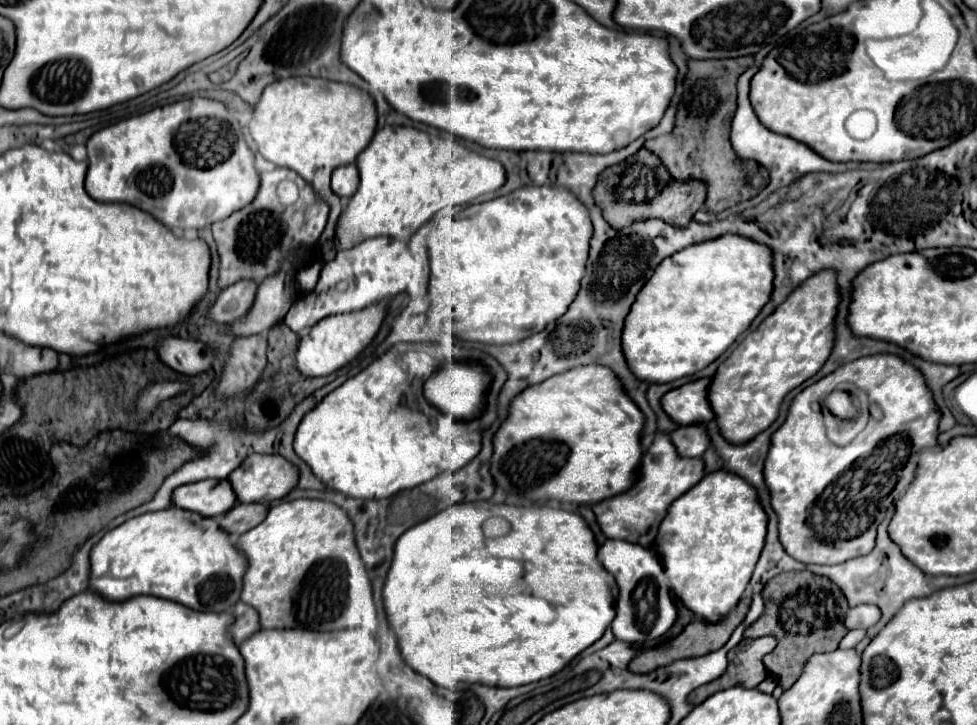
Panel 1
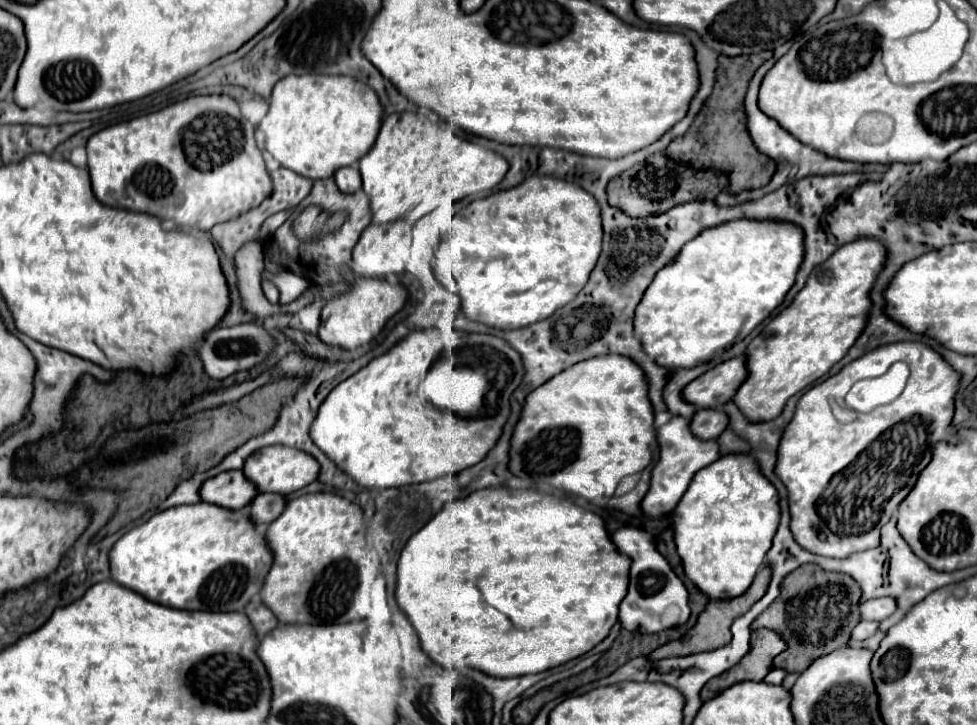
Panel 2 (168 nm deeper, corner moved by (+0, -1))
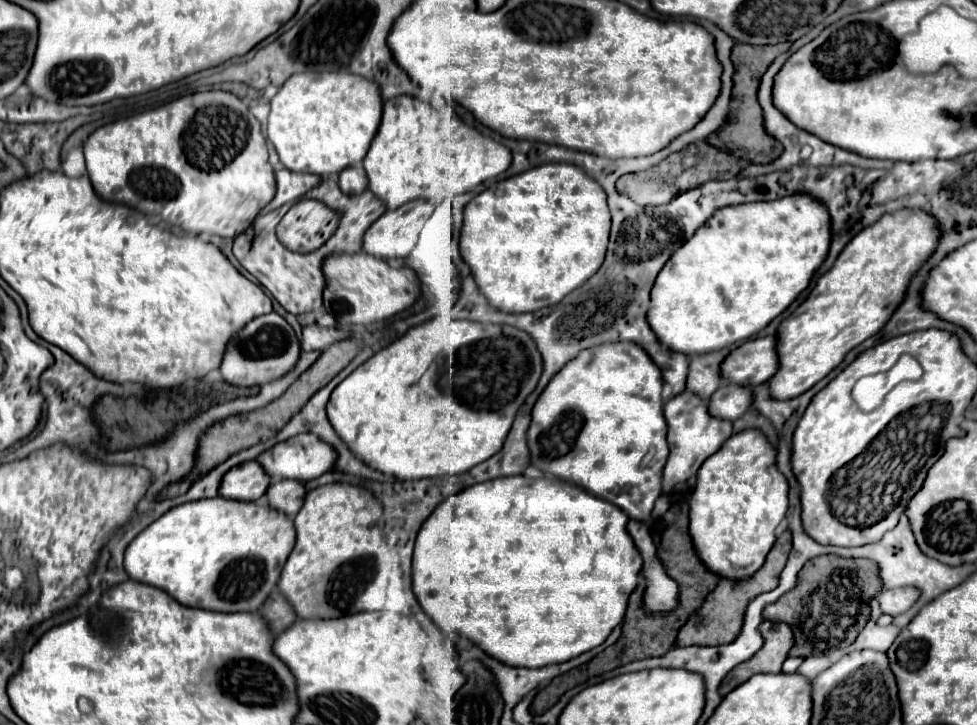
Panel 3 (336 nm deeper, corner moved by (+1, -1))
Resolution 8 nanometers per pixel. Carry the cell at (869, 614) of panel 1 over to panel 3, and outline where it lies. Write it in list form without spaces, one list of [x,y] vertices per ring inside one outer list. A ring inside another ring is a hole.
[[[902,587],[902,589],[890,589],[878,595],[878,603],[882,613],[886,615],[900,615],[906,609],[910,609],[914,605],[914,601],[918,599],[918,591],[914,587]]]

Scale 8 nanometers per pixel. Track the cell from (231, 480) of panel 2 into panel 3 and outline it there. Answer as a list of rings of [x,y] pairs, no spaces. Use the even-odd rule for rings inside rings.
[[[250,461],[238,467],[232,467],[224,475],[218,495],[234,501],[256,501],[266,493],[268,483],[270,481],[266,481],[266,473],[258,469],[258,463]]]

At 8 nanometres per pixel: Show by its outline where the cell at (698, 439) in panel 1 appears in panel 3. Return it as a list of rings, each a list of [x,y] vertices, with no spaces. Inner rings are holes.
[[[722,383],[710,397],[708,411],[712,417],[724,421],[736,421],[738,417],[744,415],[750,403],[752,403],[752,395],[746,387],[738,387],[734,383]]]

